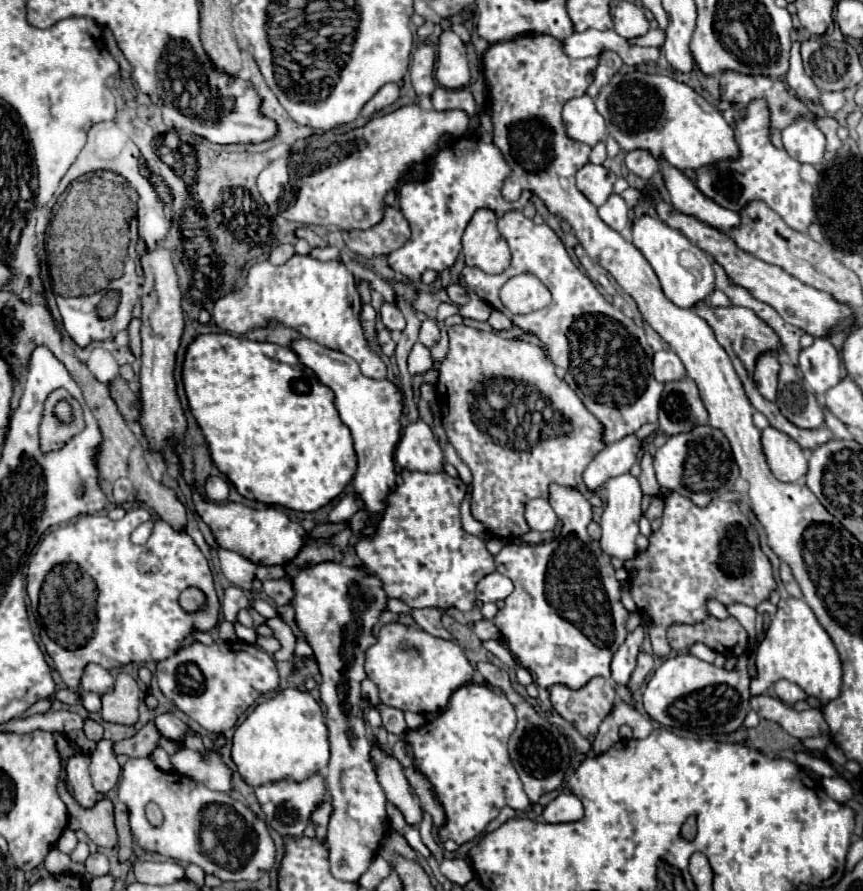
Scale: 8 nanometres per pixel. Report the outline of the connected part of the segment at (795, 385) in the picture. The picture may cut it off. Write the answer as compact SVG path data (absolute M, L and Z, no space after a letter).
M781 363L777 405L781 413L803 429L817 429L823 425L823 411L815 401L815 395L803 385L803 377L795 365Z

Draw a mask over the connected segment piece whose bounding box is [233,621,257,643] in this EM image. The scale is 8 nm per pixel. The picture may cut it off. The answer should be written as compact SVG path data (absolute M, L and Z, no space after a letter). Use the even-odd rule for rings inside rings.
M235 621L235 623L233 623L233 627L235 627L235 633L237 633L237 637L239 637L241 641L247 641L247 643L255 643L257 635L255 635L255 631L253 631L253 629L249 629L249 627L241 625L239 621Z

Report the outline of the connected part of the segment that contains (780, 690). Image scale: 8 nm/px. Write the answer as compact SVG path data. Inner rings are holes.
M777 681L777 683L773 685L773 689L775 689L777 697L779 697L783 703L787 703L787 705L793 705L793 703L797 703L797 701L801 701L801 699L807 699L807 695L803 693L803 689L799 689L799 685L795 685L795 683L791 683L791 681Z

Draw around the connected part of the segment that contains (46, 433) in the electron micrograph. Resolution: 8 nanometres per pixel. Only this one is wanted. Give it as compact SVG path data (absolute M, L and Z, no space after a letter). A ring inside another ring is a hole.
M55 389L47 399L45 399L45 407L43 407L43 417L39 427L39 443L41 443L41 451L49 453L49 451L57 451L61 449L67 440L73 435L81 433L85 429L83 423L83 411L81 405L65 391L65 389ZM65 399L73 411L75 411L75 423L65 424L55 419L53 415L53 407L57 405L57 401Z

